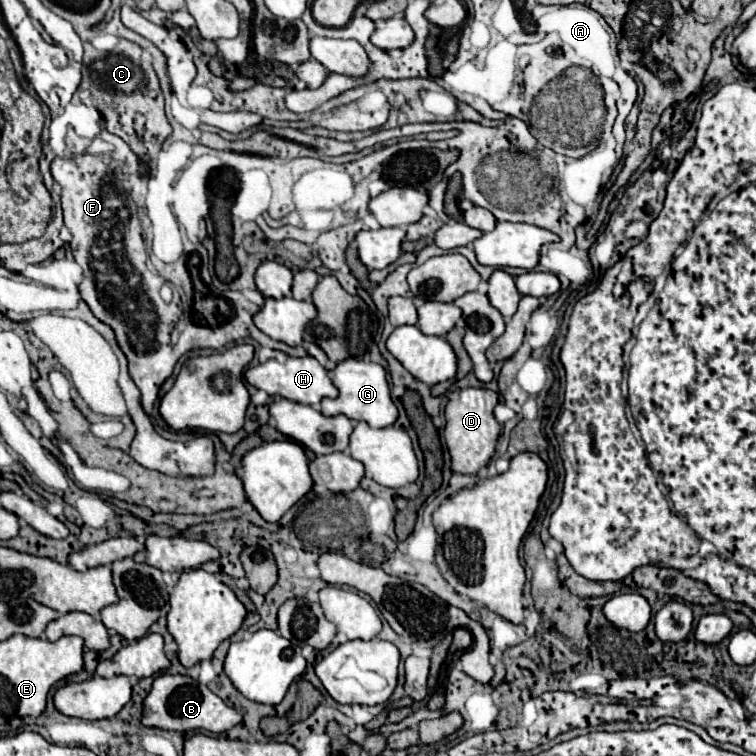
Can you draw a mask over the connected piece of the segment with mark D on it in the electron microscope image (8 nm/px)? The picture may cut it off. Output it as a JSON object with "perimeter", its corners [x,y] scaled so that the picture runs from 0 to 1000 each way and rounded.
{"perimeter":[[[614,513],[603,526],[591,533],[587,548],[590,554],[590,589],[598,603],[598,624],[627,627],[643,616],[653,601],[661,561],[656,558],[651,542],[659,534],[659,521],[643,513]]]}

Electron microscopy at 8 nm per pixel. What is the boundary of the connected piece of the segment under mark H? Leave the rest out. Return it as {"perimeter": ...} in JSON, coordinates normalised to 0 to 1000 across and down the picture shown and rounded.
{"perimeter":[[[381,471],[381,476],[376,481],[370,481],[368,476],[354,476],[349,481],[331,484],[323,497],[333,511],[354,519],[357,524],[373,524],[373,526],[381,526],[381,529],[397,532],[397,534],[421,537],[426,526],[444,526],[447,524],[447,516],[439,508],[439,503],[434,500],[431,487],[426,487],[423,479],[413,471],[402,471],[402,474]]]}

